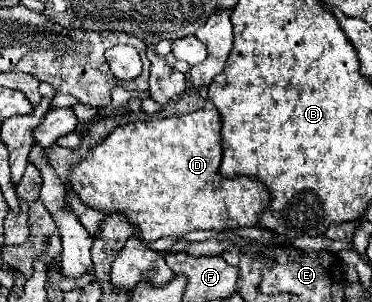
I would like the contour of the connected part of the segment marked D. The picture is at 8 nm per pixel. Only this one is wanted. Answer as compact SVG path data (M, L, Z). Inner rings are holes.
M206 107L188 115L172 115L166 119L136 121L116 127L102 143L94 145L88 157L80 159L70 171L72 191L90 207L104 215L120 213L138 229L140 241L156 241L160 237L180 237L196 229L238 229L258 225L260 211L268 205L268 189L250 177L222 177L218 173L222 159L220 115L214 107Z

